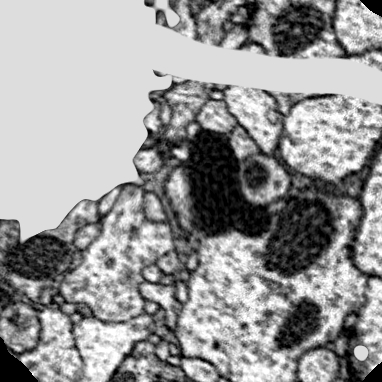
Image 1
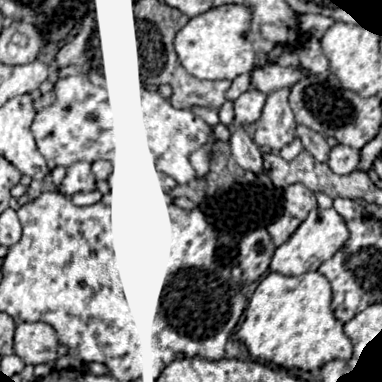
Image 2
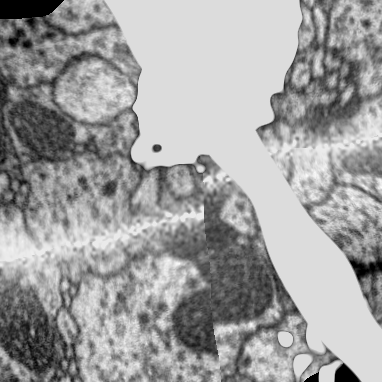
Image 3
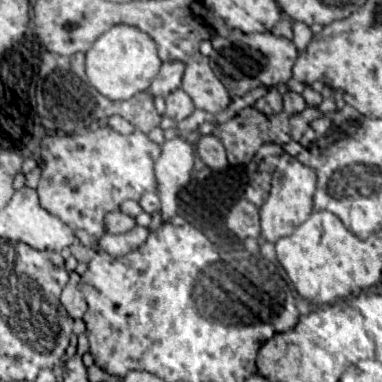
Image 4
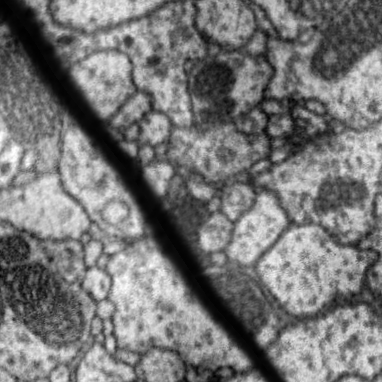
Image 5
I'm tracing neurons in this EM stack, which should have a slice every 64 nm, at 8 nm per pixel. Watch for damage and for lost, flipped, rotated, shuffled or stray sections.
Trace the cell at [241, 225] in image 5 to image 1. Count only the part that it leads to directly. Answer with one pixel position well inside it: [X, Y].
[254, 108]

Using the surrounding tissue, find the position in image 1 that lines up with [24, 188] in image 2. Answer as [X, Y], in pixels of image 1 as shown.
[164, 343]

